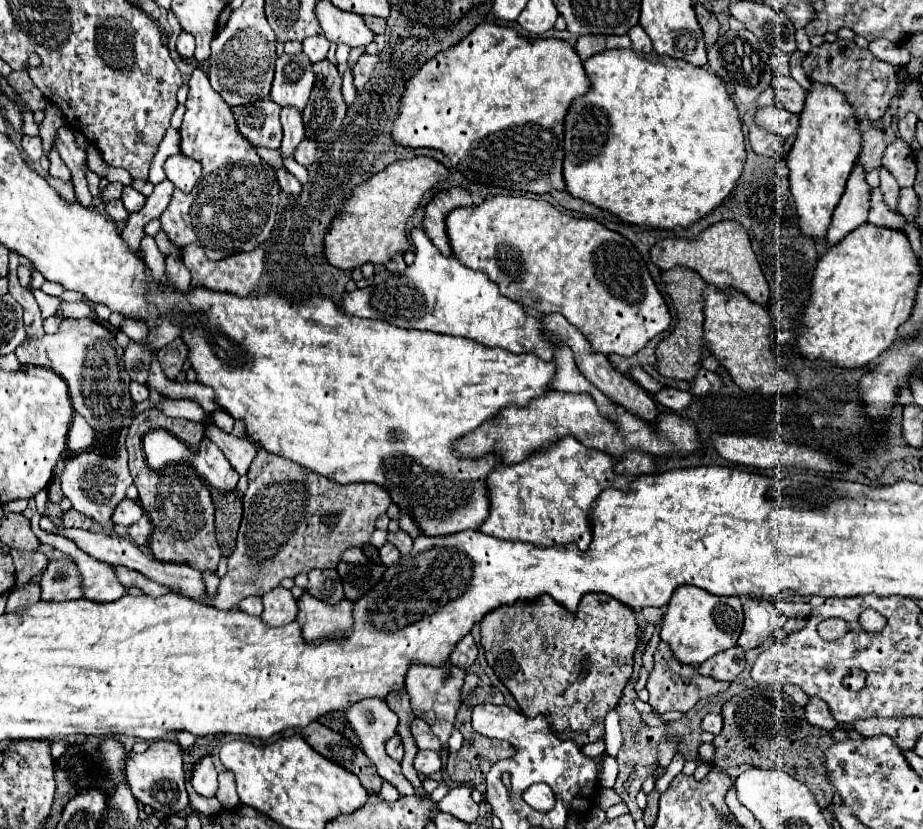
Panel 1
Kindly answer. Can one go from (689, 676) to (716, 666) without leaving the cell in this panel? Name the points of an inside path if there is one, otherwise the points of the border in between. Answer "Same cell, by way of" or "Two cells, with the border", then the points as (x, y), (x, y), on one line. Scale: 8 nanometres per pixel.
Two cells, with the border (698, 666), (699, 673), (702, 673), (703, 675), (709, 677), (714, 677), (715, 679), (721, 681), (728, 681), (730, 684)

